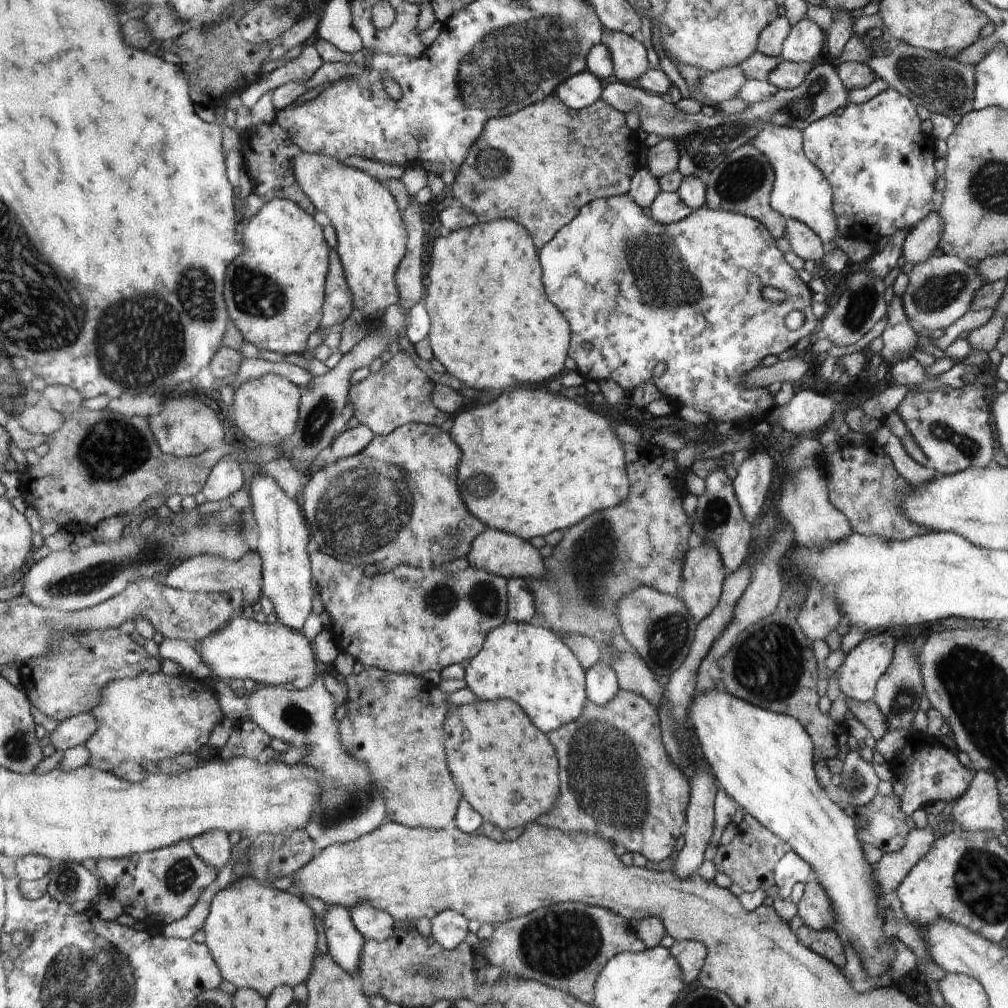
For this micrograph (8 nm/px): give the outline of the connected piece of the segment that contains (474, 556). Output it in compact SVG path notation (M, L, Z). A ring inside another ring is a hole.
M490 527L474 538L472 549L466 554L466 560L470 567L489 571L507 580L512 577L522 577L523 579L548 578L543 558L530 541Z

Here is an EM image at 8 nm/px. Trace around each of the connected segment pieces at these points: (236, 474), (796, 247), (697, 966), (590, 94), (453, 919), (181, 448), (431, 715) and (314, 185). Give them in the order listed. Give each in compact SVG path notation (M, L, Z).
M232 456L224 457L218 461L204 488L201 490L210 502L221 501L238 492L244 486L244 477L240 463Z
M787 218L785 219L785 234L792 252L802 260L820 260L827 251L823 240L802 221Z
M681 939L676 940L669 951L680 965L684 984L692 984L705 963L707 948L701 942Z
M584 70L562 81L554 93L568 108L578 110L600 99L603 88L599 78Z
M445 910L431 920L431 935L446 950L460 945L466 934L468 920L455 910Z
M178 395L176 398L167 398L158 414L148 417L150 430L157 439L160 450L169 455L189 457L204 453L216 441L224 439L222 424L218 422L212 408L196 400L194 396Z
M364 667L360 674L351 674L343 679L348 692L344 702L346 715L339 724L339 735L345 749L355 759L364 762L381 786L387 810L386 822L434 830L456 827L454 817L462 792L446 766L444 747L440 742L442 721L456 707L449 703L450 694L439 689L438 684L425 681L420 676L389 673L376 667Z
M300 150L293 156L291 167L302 193L310 199L316 211L326 213L331 220L338 242L335 249L340 257L347 285L353 294L353 305L365 314L366 326L371 331L379 324L378 318L382 316L385 308L397 303L399 297L394 273L406 252L406 228L396 208L397 199L380 180L330 155Z

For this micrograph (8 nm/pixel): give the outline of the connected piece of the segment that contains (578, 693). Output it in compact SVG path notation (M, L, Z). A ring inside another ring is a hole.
M507 621L488 634L484 648L465 668L465 681L476 699L506 698L515 702L542 732L575 721L587 698L604 706L619 689L616 673L606 660L598 660L584 670L554 630L514 621Z

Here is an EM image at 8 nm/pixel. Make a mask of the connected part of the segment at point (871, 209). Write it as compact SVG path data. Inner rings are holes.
M888 88L865 103L846 105L840 116L829 114L803 130L806 158L818 167L832 187L836 238L853 236L853 232L860 231L860 234L867 232L872 241L882 241L899 231L908 229L910 232L925 216L936 211L933 204L937 180L934 169L936 142L931 136L924 136L920 128L922 122L916 113L916 105L896 89Z

